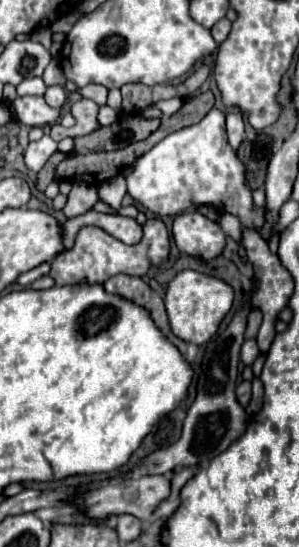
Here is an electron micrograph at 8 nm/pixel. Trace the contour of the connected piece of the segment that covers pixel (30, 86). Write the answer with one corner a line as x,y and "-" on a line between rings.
34,77
34,79
22,81
22,83
16,87
16,91
18,91
20,97
24,97
24,95
44,95
46,85
44,85
44,81
42,81
40,77

